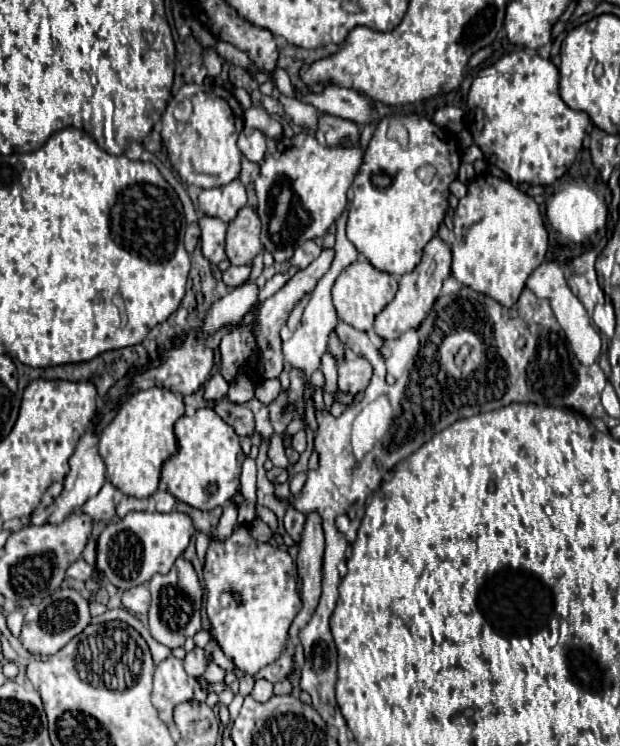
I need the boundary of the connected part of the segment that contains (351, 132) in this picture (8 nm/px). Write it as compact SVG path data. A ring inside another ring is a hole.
M321 114L317 130L321 132L321 136L325 138L325 142L329 146L333 146L333 144L357 144L357 134L359 134L357 124L353 124L349 120Z

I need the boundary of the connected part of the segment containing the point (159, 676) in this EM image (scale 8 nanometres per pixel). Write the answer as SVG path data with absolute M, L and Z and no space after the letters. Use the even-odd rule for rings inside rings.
M175 656L163 660L155 668L153 706L157 708L159 718L171 730L173 730L173 708L193 698L193 684L195 684L195 678L191 678L183 670L183 660L177 660Z

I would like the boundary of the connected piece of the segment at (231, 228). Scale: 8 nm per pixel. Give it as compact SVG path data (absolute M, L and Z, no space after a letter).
M249 206L241 208L237 216L229 222L225 254L233 266L249 264L263 250L259 242L259 230L259 216Z

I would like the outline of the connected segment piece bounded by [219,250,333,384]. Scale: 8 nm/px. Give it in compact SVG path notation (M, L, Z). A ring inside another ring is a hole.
M323 250L321 256L317 260L313 260L305 270L299 270L277 294L273 294L271 298L267 298L265 302L261 302L261 306L257 308L257 320L251 324L251 328L245 326L235 326L233 330L229 330L219 344L219 354L221 354L221 376L225 378L225 382L233 382L239 374L247 374L247 370L243 366L257 366L251 370L249 378L259 382L259 380L269 380L269 378L279 378L283 372L283 352L281 352L281 338L279 338L279 330L285 326L291 310L299 304L299 300L311 292L317 284L317 280L329 270L329 264L333 260L333 250Z

